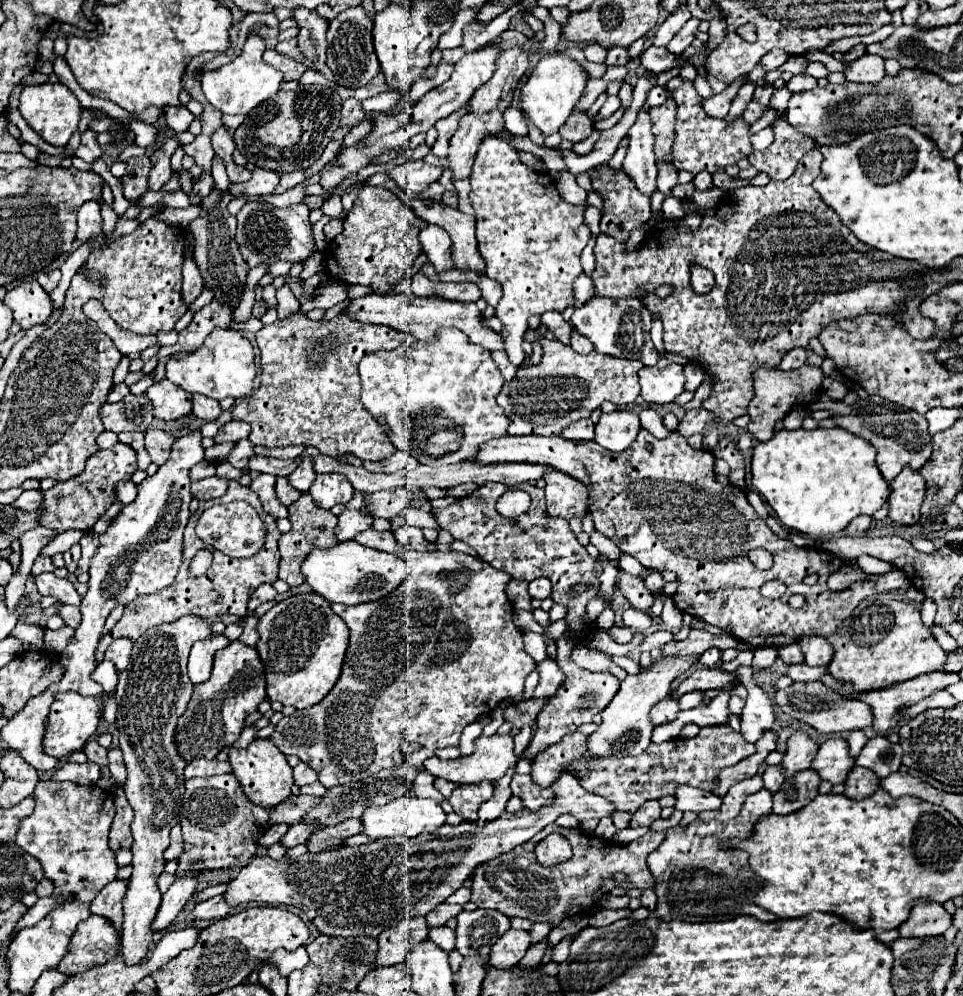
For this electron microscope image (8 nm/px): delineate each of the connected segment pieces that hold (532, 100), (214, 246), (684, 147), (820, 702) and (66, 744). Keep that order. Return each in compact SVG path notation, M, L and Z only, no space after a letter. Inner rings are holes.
M548 54L540 60L540 64L530 74L530 78L520 88L520 108L522 108L524 116L544 136L550 136L550 134L558 132L558 128L564 124L564 120L570 116L570 112L578 104L582 90L586 86L586 80L588 80L588 74L576 60L572 60L564 54Z
M212 190L202 200L202 216L196 218L190 224L190 230L194 234L196 246L194 246L194 260L200 268L200 274L204 278L204 286L214 292L214 300L220 300L220 304L228 304L232 310L238 306L244 288L246 288L246 274L248 264L244 264L244 258L240 256L240 248L234 240L236 234L236 218L228 214L226 204L232 200L228 192Z
M672 76L666 84L668 96L678 104L678 124L676 124L676 140L672 146L674 154L674 166L678 170L688 170L694 176L700 172L724 172L726 166L736 164L740 158L748 158L748 154L754 150L750 144L750 124L740 116L734 122L728 122L726 118L712 118L704 114L702 108L702 96L698 96L694 82L684 80L682 76Z
M794 682L792 686L776 692L776 706L780 706L786 714L796 720L802 720L814 726L818 732L848 732L848 730L862 730L872 726L872 710L868 704L860 700L848 700L836 694L832 688L824 686L822 682Z
M62 692L56 694L56 700L50 708L50 722L44 734L44 752L48 752L54 758L62 758L70 752L80 750L86 740L96 732L100 724L100 712L108 702L108 694L102 696L80 696L78 692Z

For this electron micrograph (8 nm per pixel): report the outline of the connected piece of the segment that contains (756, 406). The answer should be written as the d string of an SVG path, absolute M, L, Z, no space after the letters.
M762 364L754 372L754 398L748 406L748 414L750 414L748 434L760 442L766 442L774 434L776 420L782 420L790 410L808 406L820 394L822 380L824 380L824 374L822 374L820 366L808 366L806 364L798 370L782 372L780 368L768 368Z

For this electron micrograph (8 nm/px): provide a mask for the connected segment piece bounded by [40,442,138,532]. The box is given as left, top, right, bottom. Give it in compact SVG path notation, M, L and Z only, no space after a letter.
M114 444L108 450L98 450L96 456L86 460L86 468L80 476L72 480L58 482L50 490L44 492L44 514L40 516L40 524L46 528L54 528L56 532L64 532L70 528L76 530L92 530L94 522L100 514L104 514L116 498L116 484L120 480L130 480L136 472L136 458L138 454L128 444Z

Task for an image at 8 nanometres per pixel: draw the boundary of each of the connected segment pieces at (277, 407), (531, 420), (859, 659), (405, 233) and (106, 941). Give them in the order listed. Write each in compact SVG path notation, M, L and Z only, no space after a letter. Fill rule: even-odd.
M302 310L292 312L284 320L276 320L256 332L256 342L260 348L260 388L252 392L250 398L238 400L232 410L232 420L242 420L252 426L250 442L254 446L284 448L294 444L316 446L326 456L354 454L360 460L380 462L396 452L396 446L388 440L386 428L376 422L374 416L364 408L360 400L360 380L358 364L366 354L380 350L394 350L402 344L414 342L408 334L396 332L394 328L384 328L378 324L360 324L352 320L346 312L332 320L310 320Z
M528 330L524 336L528 342L540 340L544 348L544 356L540 364L534 366L522 366L516 374L514 380L502 386L500 394L496 396L498 404L504 408L504 414L512 420L508 426L508 434L518 436L518 434L538 434L538 436L558 436L562 428L566 428L570 422L576 422L580 418L590 418L590 414L600 408L602 402L610 400L618 406L622 404L632 404L638 394L640 394L640 384L638 384L638 370L642 368L640 362L636 360L624 360L616 356L604 356L598 352L590 354L578 354L570 346L560 344L560 340L548 340L544 336L538 336L534 330Z
M862 600L854 614L844 620L840 632L828 636L828 640L836 650L828 670L834 678L852 682L854 692L886 688L924 672L940 670L946 664L946 652L932 638L928 626L924 626L918 608L902 600L890 604Z
M364 186L362 192L354 200L354 208L344 218L344 230L338 234L328 246L326 246L326 272L332 280L346 282L346 284L364 284L370 286L376 294L386 294L392 290L392 286L406 274L406 270L412 266L416 256L422 252L422 246L418 242L420 228L426 226L420 216L412 212L400 198L396 198L390 190L380 186Z
M88 916L86 920L82 920L72 936L72 944L68 954L64 956L64 960L60 960L58 970L66 976L84 972L92 966L100 966L106 964L108 960L116 958L120 954L120 934L116 934L114 924L108 924L108 920L104 920L102 916Z

